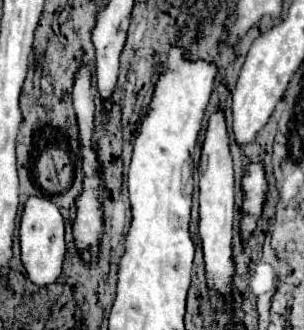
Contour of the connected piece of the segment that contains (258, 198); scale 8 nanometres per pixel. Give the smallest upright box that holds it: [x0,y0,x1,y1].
[242,163,266,239]

